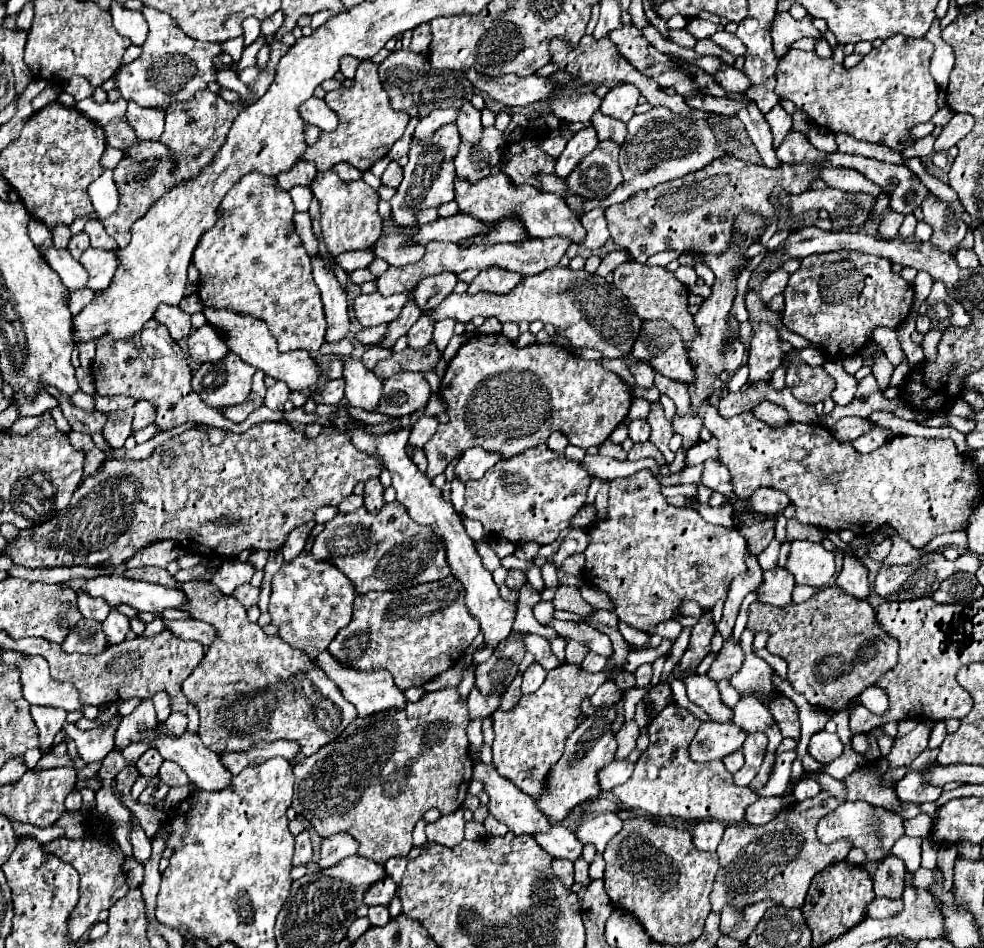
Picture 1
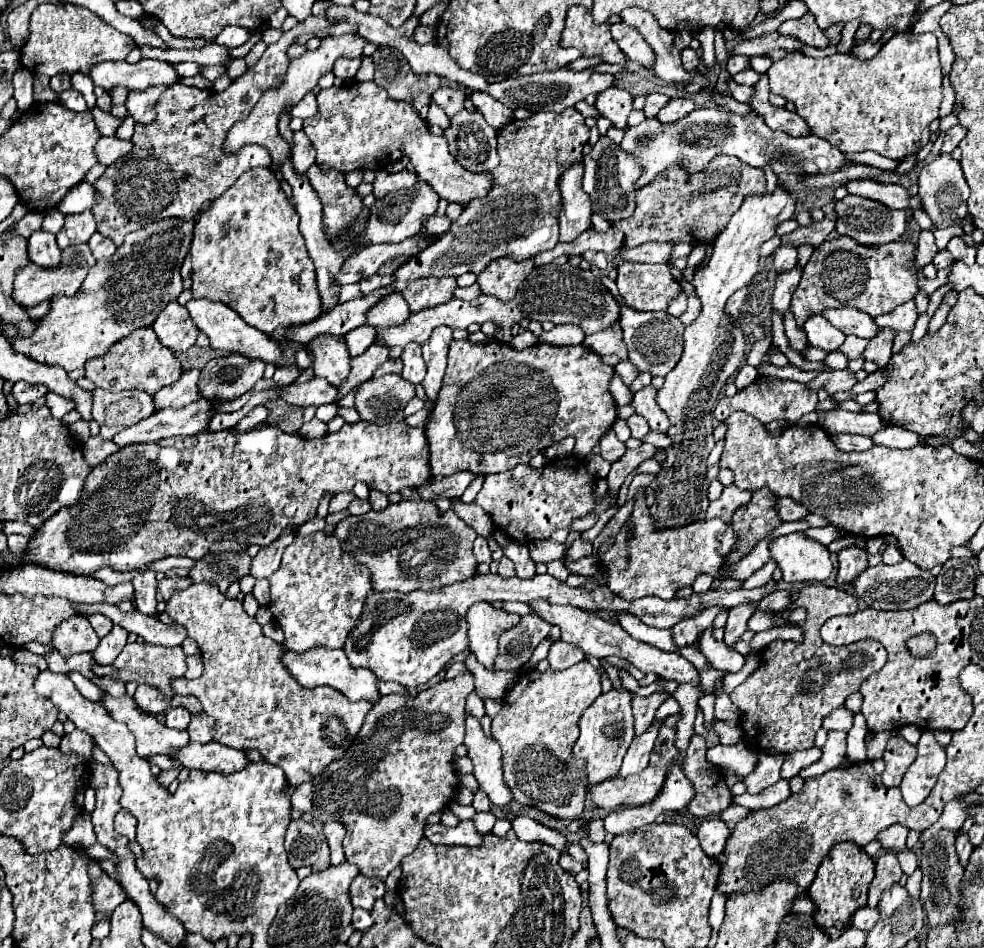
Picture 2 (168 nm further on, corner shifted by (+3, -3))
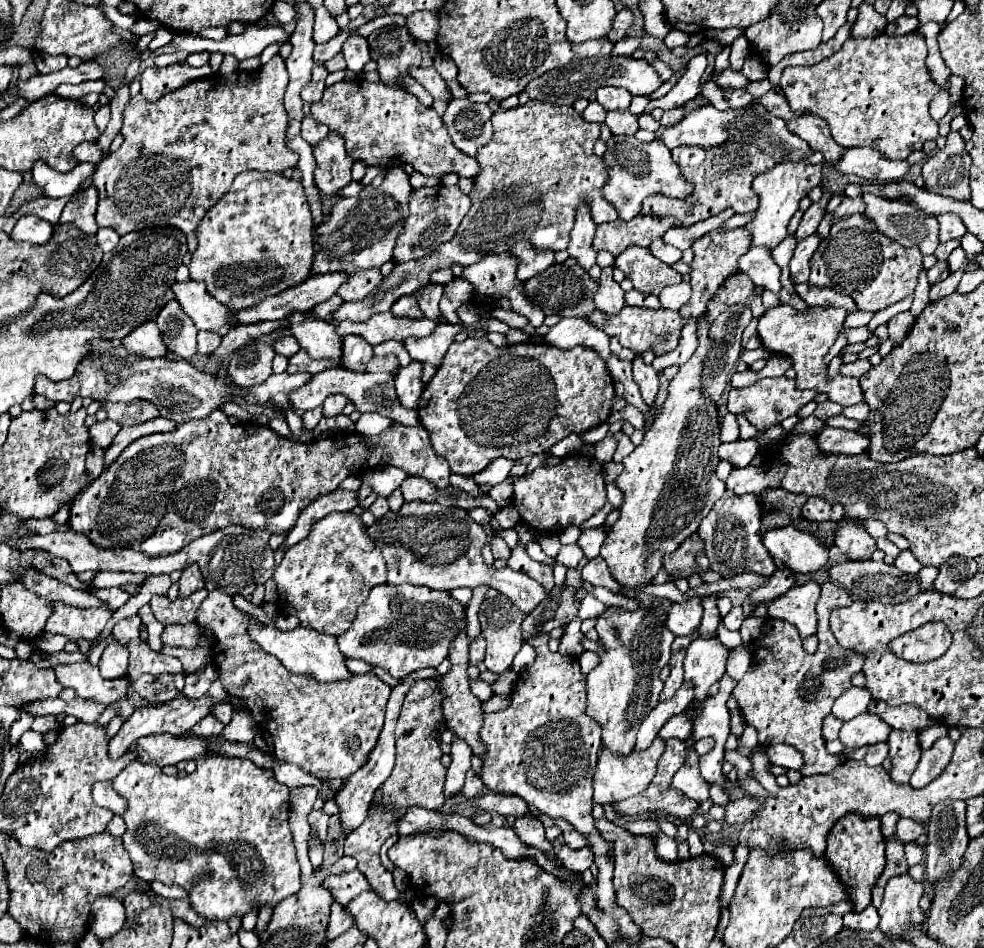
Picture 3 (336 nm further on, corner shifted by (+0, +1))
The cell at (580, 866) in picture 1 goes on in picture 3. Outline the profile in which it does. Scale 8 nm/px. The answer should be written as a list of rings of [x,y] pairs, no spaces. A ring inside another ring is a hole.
[[[554,819],[554,825],[562,831],[562,837],[564,837],[564,841],[568,843],[568,847],[572,847],[572,849],[584,847],[586,839],[584,839],[582,833],[578,833],[570,823],[566,823],[566,821],[562,821],[562,819]]]

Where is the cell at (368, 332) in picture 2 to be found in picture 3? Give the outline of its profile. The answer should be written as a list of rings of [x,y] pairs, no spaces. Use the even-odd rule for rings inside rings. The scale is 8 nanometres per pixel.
[[[348,335],[342,341],[340,365],[350,371],[366,371],[366,363],[372,359],[372,345],[358,335]]]

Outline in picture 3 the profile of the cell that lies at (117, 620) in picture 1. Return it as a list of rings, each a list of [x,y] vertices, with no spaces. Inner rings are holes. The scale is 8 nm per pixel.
[[[118,641],[110,643],[104,653],[102,659],[98,663],[102,677],[126,677],[126,667],[128,667],[128,649],[118,645]]]

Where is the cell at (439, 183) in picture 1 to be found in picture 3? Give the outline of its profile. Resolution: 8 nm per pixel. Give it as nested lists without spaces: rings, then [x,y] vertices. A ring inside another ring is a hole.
[[[402,167],[390,169],[380,187],[364,187],[356,197],[338,199],[330,209],[328,221],[322,223],[322,241],[314,251],[314,273],[346,273],[354,275],[362,269],[380,269],[386,261],[392,261],[394,243],[404,227],[408,215],[408,195],[412,191],[406,173],[394,173]]]

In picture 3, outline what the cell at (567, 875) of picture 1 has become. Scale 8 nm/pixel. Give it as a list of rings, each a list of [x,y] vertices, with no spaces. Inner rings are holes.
[[[578,849],[574,853],[570,853],[568,857],[568,863],[572,865],[572,869],[580,869],[580,871],[586,871],[592,863],[594,863],[594,853],[590,853],[590,849]]]

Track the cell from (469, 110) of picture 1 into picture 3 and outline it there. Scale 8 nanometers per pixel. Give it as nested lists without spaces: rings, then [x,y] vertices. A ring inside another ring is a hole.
[[[418,67],[410,71],[410,77],[414,77],[434,99],[452,99],[444,79],[440,77],[440,73],[434,67]]]

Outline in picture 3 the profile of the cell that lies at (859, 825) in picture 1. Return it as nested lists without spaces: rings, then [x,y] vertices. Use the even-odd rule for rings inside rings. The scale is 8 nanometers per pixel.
[[[900,819],[898,827],[896,827],[896,839],[902,843],[912,843],[916,841],[920,835],[924,833],[924,825],[914,821],[914,819]]]

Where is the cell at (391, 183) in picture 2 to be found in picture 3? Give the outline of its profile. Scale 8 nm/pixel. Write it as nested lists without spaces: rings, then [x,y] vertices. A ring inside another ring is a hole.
[[[412,173],[412,179],[410,179],[410,185],[414,189],[420,189],[420,187],[432,187],[432,185],[438,185],[440,179],[438,177],[426,177],[426,175],[420,175],[420,173]]]

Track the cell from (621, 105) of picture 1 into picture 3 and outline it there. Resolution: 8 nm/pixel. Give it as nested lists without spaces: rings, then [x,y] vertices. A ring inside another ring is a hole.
[[[600,87],[596,91],[598,95],[598,103],[606,109],[606,111],[624,111],[630,107],[630,99],[632,95],[626,91],[626,89],[620,89],[620,87]]]

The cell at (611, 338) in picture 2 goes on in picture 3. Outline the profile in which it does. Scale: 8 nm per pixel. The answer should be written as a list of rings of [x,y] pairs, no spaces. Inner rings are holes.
[[[612,267],[602,269],[598,291],[594,293],[594,305],[604,313],[618,313],[624,307],[624,291],[612,277]]]

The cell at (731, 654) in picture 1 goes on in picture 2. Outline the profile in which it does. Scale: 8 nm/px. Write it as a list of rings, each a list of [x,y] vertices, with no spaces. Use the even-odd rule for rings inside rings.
[[[753,603],[737,605],[729,611],[729,619],[725,625],[725,637],[723,637],[723,643],[729,649],[733,649],[741,641],[741,635],[747,631],[747,621],[751,615],[753,615]]]

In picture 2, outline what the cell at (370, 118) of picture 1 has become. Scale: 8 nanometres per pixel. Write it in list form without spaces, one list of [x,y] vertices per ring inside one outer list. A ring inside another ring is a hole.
[[[373,81],[323,89],[317,95],[317,101],[319,101],[319,113],[313,119],[305,121],[303,131],[317,151],[315,163],[319,165],[319,169],[337,169],[341,173],[349,173],[353,169],[375,171],[375,169],[379,169],[379,165],[389,165],[389,163],[401,159],[403,155],[407,155],[411,159],[411,163],[415,165],[419,179],[427,181],[435,189],[435,193],[449,203],[469,205],[473,199],[485,197],[491,191],[491,177],[489,177],[491,173],[473,173],[473,171],[463,169],[449,153],[447,141],[443,135],[439,135],[439,137],[431,135],[427,123],[419,117],[419,113],[407,101],[393,101],[387,95],[387,91],[379,89]]]

